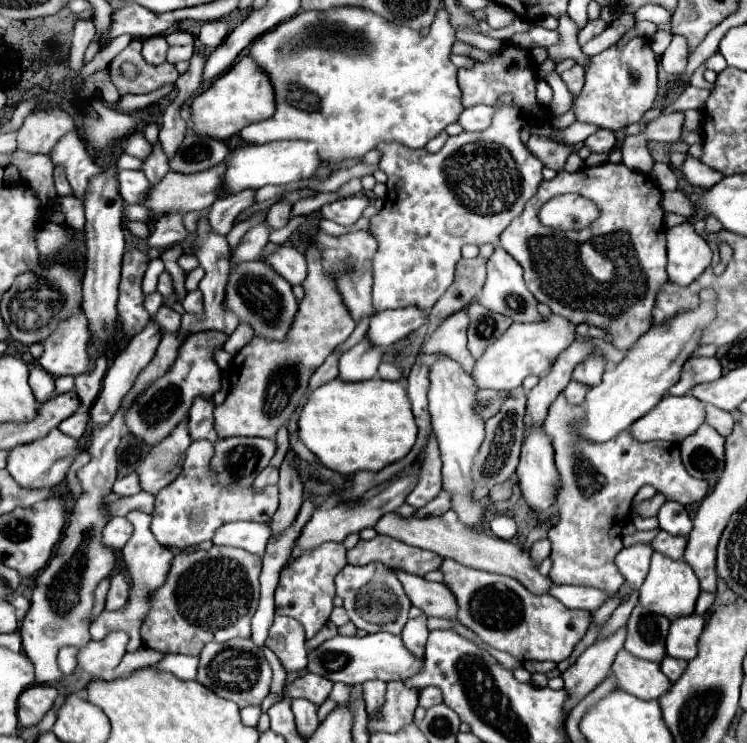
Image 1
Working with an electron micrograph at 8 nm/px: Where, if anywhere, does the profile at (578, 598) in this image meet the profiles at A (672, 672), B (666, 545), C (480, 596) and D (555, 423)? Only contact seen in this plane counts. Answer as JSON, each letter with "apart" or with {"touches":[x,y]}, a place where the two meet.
{"A":"apart","B":"apart","C":{"touches":[565,605]},"D":{"touches":[588,586]}}

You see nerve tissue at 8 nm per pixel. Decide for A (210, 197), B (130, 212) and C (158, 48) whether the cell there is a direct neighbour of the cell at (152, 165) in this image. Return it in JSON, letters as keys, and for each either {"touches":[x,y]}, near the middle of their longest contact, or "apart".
{"A":{"touches":[161,178]},"B":"apart","C":"apart"}

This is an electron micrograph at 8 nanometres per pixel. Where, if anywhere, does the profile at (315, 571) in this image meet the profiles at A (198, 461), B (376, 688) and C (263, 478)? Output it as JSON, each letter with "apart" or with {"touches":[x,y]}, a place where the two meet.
{"A":"apart","B":"apart","C":"apart"}

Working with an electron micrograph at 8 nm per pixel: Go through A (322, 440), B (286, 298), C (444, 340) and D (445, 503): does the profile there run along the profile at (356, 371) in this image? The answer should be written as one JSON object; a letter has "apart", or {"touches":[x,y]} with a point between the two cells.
{"A":{"touches":[356,381]},"B":"apart","C":"apart","D":"apart"}

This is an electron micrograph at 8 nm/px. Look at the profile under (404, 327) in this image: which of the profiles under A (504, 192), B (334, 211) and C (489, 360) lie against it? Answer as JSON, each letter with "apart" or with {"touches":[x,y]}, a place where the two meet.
{"A":{"touches":[402,307]},"B":"apart","C":"apart"}

